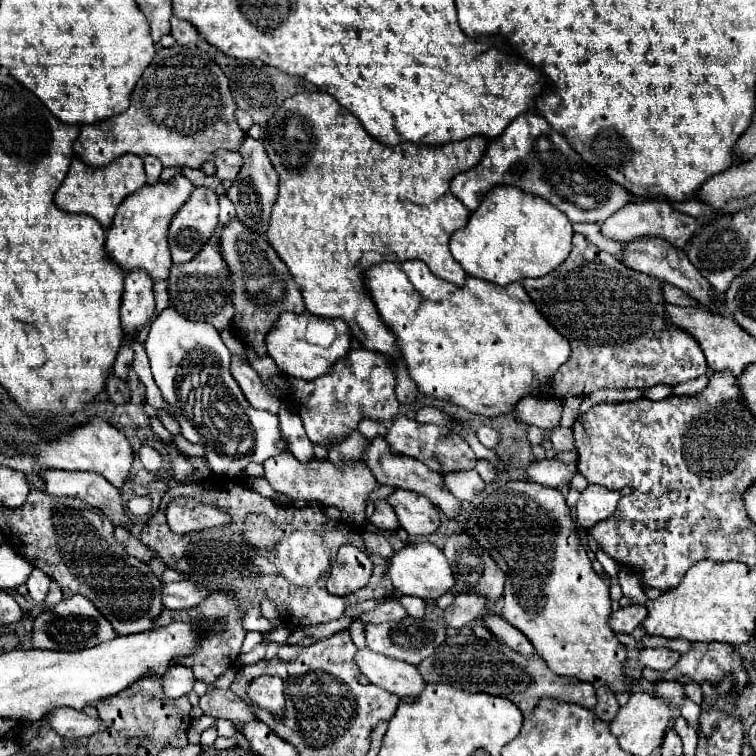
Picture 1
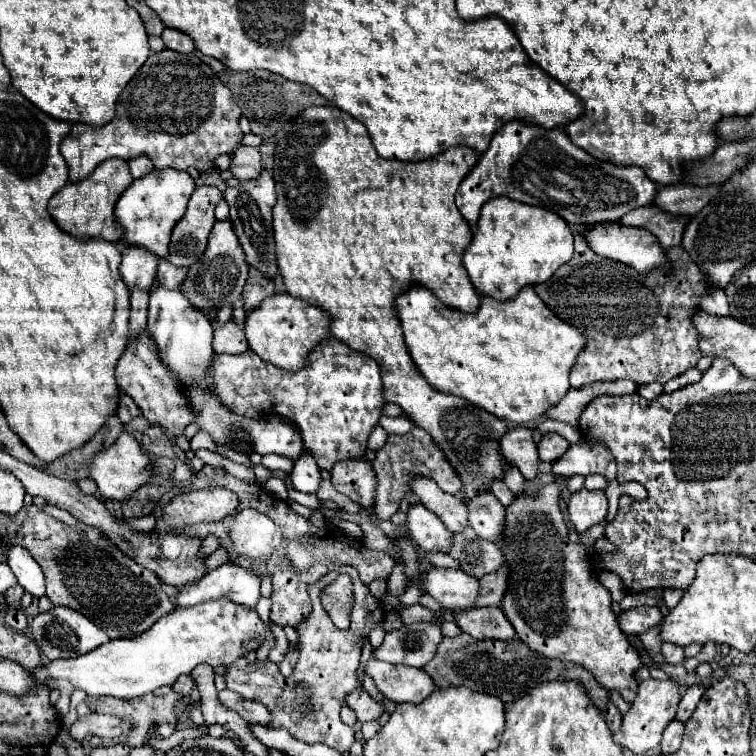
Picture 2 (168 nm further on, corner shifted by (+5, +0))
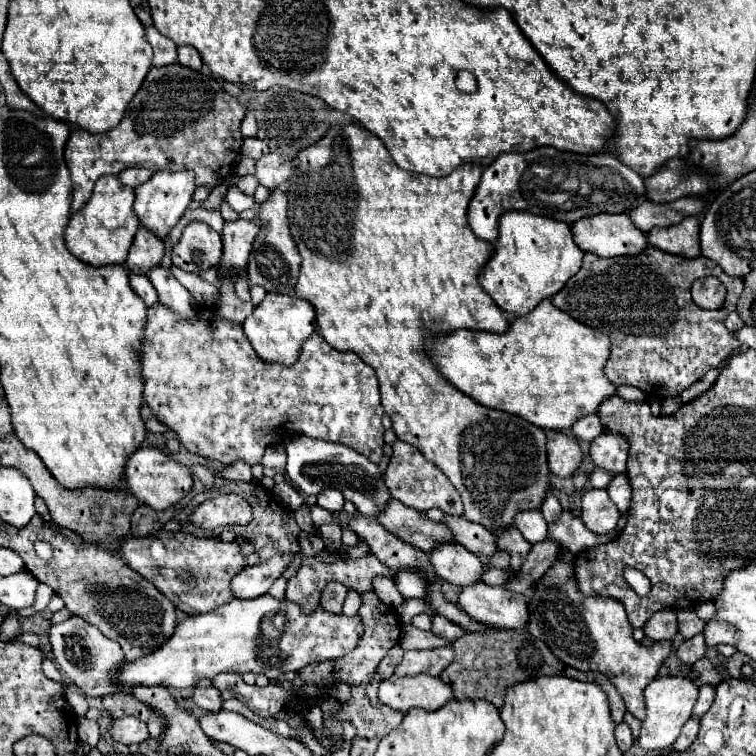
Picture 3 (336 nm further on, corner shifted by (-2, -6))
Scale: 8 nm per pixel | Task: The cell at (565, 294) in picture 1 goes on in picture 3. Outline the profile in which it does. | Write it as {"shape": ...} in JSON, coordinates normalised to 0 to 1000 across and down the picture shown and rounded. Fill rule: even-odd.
{"shape":[[[856,327],[853,335],[843,340],[811,340],[798,343],[784,335],[774,335],[771,351],[763,364],[758,364],[747,380],[729,393],[729,401],[763,422],[771,430],[779,430],[784,435],[798,438],[808,448],[808,470],[800,480],[800,496],[811,509],[835,509],[848,517],[853,517],[864,528],[880,528],[880,525],[896,525],[903,515],[914,512],[919,504],[925,504],[938,488],[951,485],[951,480],[978,462],[978,451],[967,443],[967,438],[959,435],[956,422],[962,414],[972,409],[972,401],[983,385],[983,369],[964,366],[959,358],[935,340],[898,340],[880,332],[872,332],[866,327]],[[943,364],[954,374],[962,377],[962,396],[956,406],[948,411],[935,411],[922,406],[914,398],[914,374],[925,366]]]}

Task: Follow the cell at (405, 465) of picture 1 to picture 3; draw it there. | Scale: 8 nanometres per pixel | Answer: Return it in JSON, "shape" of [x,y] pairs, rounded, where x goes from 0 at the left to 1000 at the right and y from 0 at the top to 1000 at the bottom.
{"shape":[[[589,681],[586,684],[586,694],[599,702],[599,710],[618,724],[623,731],[628,731],[636,745],[644,745],[644,739],[655,731],[655,710],[649,708],[649,702],[644,702],[639,694],[634,692],[623,692],[620,687],[612,684],[597,684]]]}

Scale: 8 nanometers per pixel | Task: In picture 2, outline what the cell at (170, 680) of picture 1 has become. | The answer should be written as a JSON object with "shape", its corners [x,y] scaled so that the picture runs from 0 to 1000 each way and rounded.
{"shape":[[[243,893],[243,896],[235,896],[235,901],[228,909],[233,911],[233,917],[249,922],[254,917],[254,911],[259,911],[259,901],[251,893]]]}

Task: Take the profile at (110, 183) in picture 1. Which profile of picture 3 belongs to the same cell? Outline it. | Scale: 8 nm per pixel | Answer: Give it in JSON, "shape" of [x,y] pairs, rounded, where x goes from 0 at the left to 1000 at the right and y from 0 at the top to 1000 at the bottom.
{"shape":[[[136,231],[128,237],[120,263],[110,271],[110,276],[97,279],[91,287],[91,295],[86,300],[89,329],[102,343],[128,353],[142,348],[165,348],[168,332],[184,303],[184,292],[176,284],[176,263],[179,253],[173,247],[163,247],[155,231]]]}

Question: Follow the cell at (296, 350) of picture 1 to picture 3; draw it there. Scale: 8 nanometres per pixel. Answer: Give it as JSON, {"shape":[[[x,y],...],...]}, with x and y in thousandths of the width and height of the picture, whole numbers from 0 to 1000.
{"shape":[[[353,388],[353,393],[337,406],[337,411],[321,425],[321,438],[332,451],[337,467],[353,480],[369,480],[385,485],[398,464],[398,454],[417,440],[417,409],[409,398],[388,396],[382,390]]]}

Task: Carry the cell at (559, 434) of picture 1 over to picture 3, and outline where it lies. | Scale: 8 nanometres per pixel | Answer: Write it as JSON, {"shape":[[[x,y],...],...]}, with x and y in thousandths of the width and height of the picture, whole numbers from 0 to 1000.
{"shape":[[[724,570],[724,615],[737,631],[755,631],[766,612],[771,597],[763,581],[745,570]]]}

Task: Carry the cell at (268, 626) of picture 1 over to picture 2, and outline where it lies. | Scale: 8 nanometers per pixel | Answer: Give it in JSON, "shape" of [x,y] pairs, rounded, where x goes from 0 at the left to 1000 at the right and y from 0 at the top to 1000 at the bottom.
{"shape":[[[296,745],[294,750],[278,755],[267,769],[238,779],[235,803],[251,803],[291,790],[315,795],[317,800],[339,803],[344,792],[344,763],[331,753],[320,753],[310,745]]]}

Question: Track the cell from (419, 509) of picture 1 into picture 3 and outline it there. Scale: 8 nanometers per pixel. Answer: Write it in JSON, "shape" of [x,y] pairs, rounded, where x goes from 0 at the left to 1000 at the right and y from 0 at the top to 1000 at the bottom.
{"shape":[[[604,716],[578,718],[567,734],[578,761],[604,776],[634,769],[634,761],[639,758],[636,742]]]}

